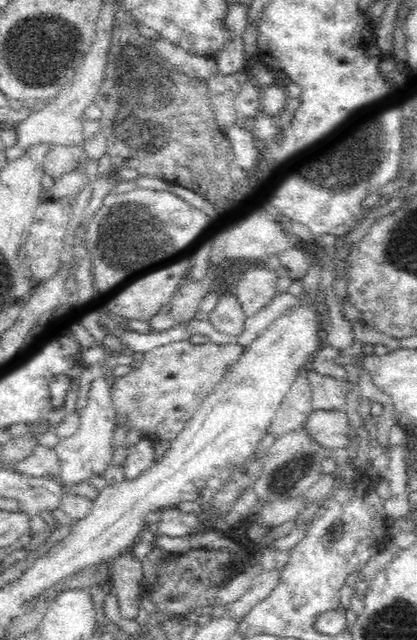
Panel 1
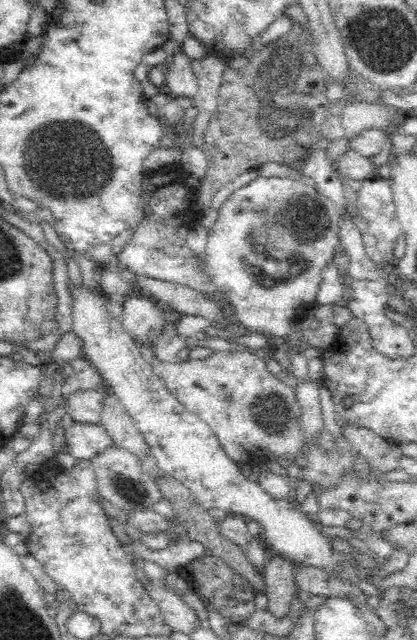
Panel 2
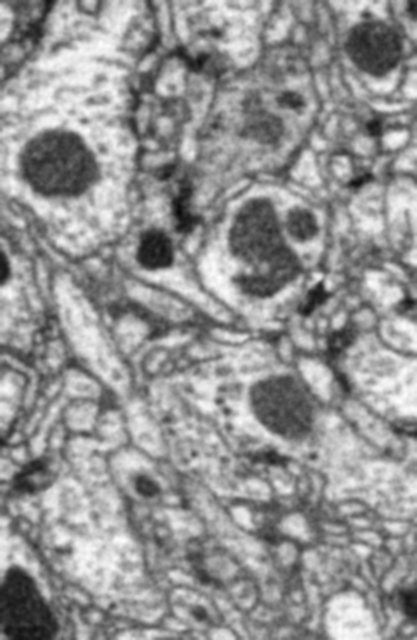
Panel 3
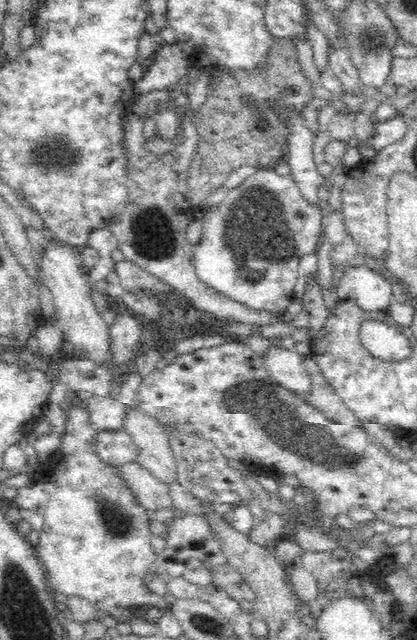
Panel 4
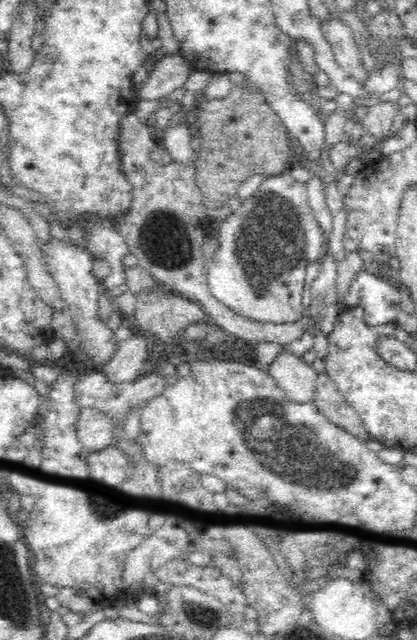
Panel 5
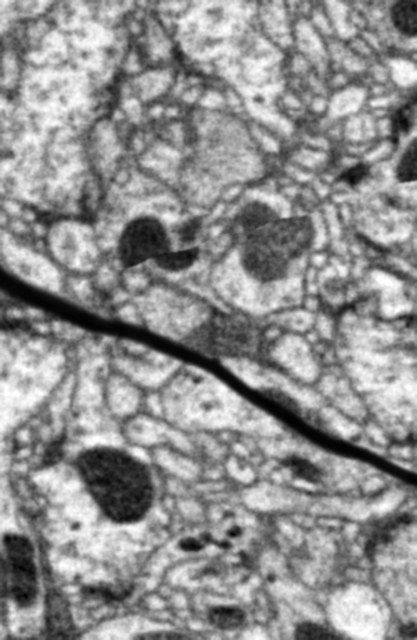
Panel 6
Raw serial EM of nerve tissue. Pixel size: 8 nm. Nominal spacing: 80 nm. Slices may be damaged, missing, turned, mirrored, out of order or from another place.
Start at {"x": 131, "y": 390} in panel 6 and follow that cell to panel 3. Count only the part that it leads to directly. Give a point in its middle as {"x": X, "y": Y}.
{"x": 81, "y": 417}

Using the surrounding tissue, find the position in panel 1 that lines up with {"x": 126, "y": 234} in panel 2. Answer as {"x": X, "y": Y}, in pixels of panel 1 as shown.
{"x": 272, "y": 209}

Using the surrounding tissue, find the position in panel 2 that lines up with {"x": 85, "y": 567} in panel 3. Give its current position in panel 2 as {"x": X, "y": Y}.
{"x": 76, "y": 575}

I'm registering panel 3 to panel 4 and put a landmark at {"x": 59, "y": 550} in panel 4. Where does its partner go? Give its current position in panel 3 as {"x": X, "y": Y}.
{"x": 56, "y": 541}

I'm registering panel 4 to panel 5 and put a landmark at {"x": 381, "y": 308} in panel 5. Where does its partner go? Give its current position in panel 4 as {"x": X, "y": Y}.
{"x": 373, "y": 298}

